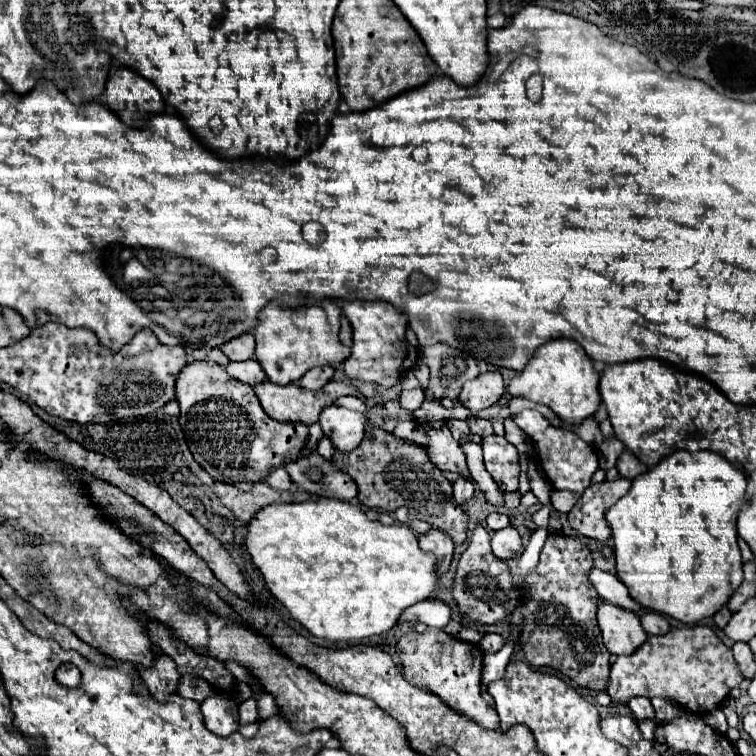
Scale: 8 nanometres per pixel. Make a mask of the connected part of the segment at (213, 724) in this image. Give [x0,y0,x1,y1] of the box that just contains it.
[202,694,240,736]

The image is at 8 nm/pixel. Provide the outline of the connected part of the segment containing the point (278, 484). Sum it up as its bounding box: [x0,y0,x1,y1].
[266,468,292,490]

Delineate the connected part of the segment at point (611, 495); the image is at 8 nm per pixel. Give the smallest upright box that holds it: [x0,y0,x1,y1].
[568,478,630,540]

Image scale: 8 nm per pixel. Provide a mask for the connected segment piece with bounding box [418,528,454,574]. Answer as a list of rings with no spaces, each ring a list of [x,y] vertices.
[[[430,528],[426,534],[418,536],[420,548],[424,552],[432,552],[438,560],[438,572],[446,572],[452,560],[452,552],[454,552],[454,542],[448,538],[448,534],[444,534],[442,530]]]

